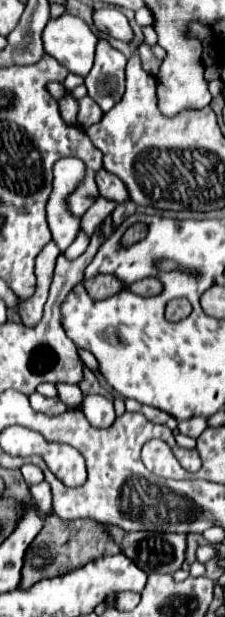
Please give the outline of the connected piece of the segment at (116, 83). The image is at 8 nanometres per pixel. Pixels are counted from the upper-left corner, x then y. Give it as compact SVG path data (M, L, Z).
M105 39L99 41L95 51L95 65L85 77L89 97L107 113L115 107L125 91L125 55L113 49Z

